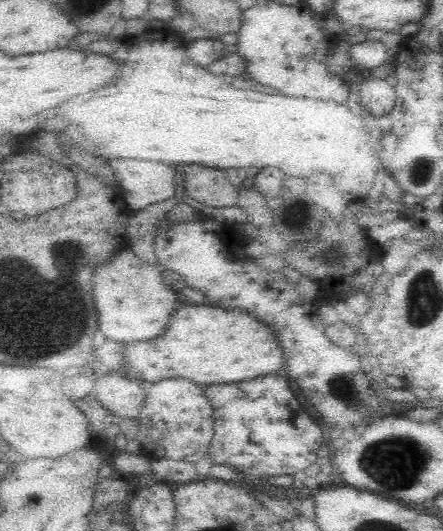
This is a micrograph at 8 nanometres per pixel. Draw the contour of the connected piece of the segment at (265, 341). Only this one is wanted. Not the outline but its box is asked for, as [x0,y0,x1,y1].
[123,306,285,386]

